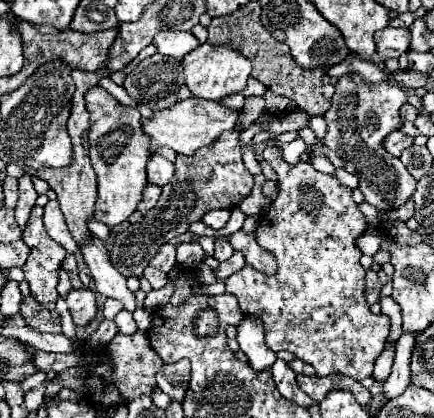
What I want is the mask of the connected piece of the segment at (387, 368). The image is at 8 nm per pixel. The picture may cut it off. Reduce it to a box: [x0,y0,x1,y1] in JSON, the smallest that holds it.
[373,341,395,381]

